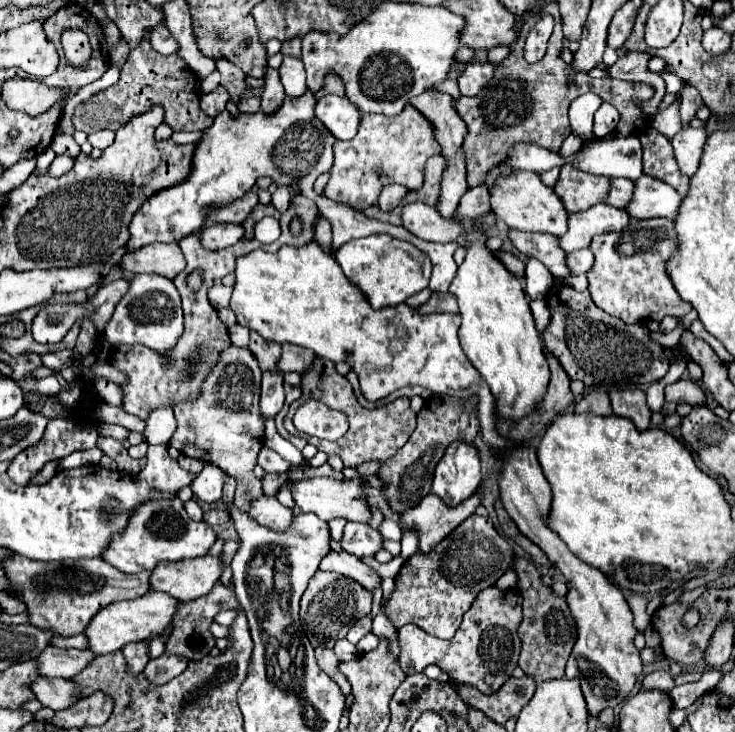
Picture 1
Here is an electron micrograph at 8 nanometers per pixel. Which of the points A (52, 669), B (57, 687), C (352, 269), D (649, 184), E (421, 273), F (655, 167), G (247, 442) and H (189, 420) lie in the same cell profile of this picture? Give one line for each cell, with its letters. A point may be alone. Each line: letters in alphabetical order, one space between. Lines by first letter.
A
B
C E
D
F
G H

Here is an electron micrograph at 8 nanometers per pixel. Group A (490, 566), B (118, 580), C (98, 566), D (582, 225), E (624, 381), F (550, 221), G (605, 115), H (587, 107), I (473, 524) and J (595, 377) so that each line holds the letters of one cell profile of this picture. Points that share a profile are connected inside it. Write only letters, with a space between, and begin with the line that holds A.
A I
B C
D
E J
F
G
H

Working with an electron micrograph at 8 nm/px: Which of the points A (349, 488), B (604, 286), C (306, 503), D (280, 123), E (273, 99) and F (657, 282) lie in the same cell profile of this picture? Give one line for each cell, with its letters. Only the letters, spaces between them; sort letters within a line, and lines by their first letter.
A C
B F
D
E

